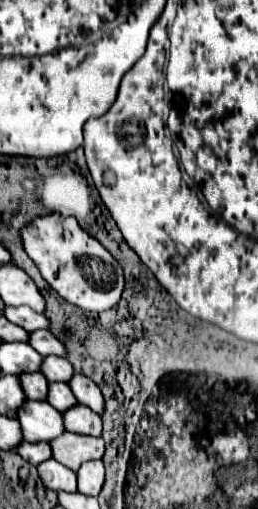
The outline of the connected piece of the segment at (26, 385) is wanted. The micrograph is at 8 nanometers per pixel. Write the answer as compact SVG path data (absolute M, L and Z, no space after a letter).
M38 372L38 374L22 374L20 382L22 382L22 388L26 390L26 396L30 400L46 400L48 380L46 380L46 376L42 372Z

